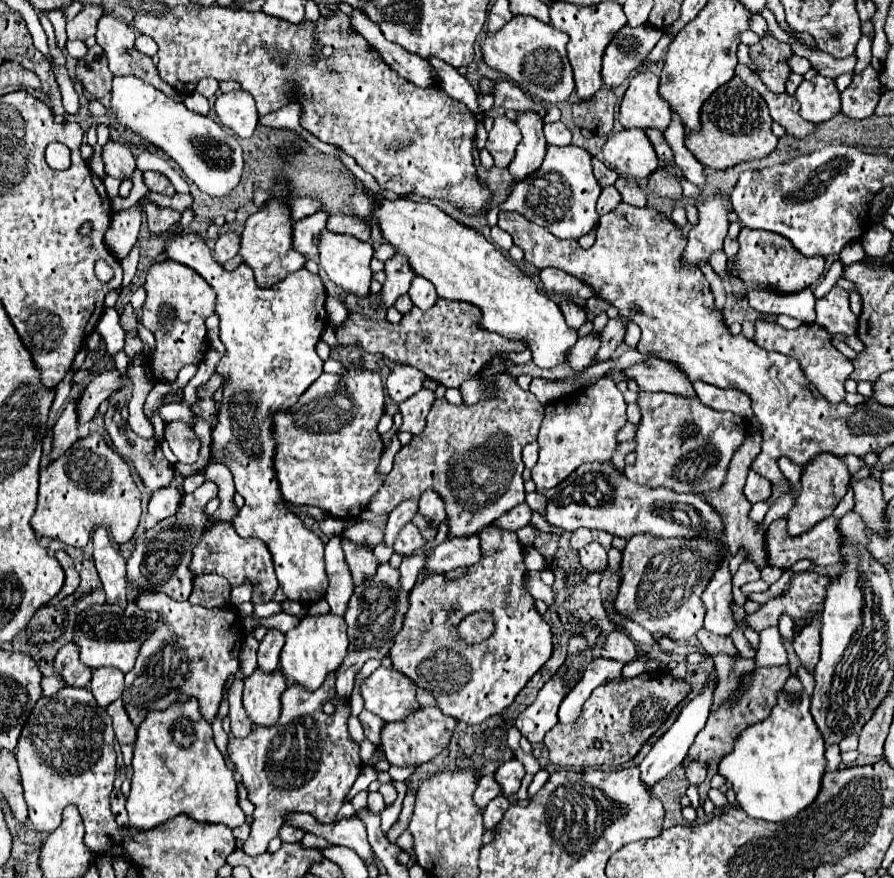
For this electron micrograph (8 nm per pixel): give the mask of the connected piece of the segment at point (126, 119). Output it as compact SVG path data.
M114 77L112 113L130 133L170 155L200 191L220 197L228 195L238 185L244 167L242 149L236 137L208 115L188 111L184 103L166 97L162 91L136 77Z

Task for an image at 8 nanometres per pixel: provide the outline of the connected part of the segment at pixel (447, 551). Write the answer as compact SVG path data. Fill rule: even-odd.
M478 534L467 538L446 539L440 543L430 555L428 563L420 571L418 581L422 581L428 573L446 573L456 567L470 567L480 561L480 538Z

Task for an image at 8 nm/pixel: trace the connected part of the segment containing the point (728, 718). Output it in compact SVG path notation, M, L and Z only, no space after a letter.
M788 665L762 667L756 673L744 675L744 683L746 683L744 695L738 699L738 703L734 707L730 707L730 703L726 701L726 703L722 703L722 707L718 711L714 711L708 717L706 727L702 729L702 733L698 733L698 737L696 737L694 745L690 747L684 763L692 761L692 759L698 759L702 765L706 765L706 763L712 763L712 761L720 761L726 753L730 753L732 745L734 745L734 739L740 735L740 731L744 731L746 727L754 725L754 723L758 723L758 721L762 721L770 715L772 707L776 705L776 693L784 687L788 677L790 677Z

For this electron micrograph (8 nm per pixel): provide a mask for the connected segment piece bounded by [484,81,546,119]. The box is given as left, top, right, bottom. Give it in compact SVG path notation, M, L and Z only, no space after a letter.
M496 81L496 89L494 89L494 105L490 111L486 111L486 117L500 117L504 115L508 109L516 109L516 111L534 111L538 113L542 119L546 115L546 107L540 101L534 101L532 97L526 97L524 91L520 91L516 85L508 83L508 81Z

